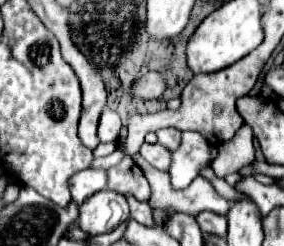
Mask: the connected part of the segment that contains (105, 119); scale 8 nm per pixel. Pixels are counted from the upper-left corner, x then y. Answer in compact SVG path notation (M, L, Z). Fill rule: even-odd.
M105 108L99 118L99 140L101 142L115 142L119 136L119 128L121 128L119 114L113 112L111 108Z

